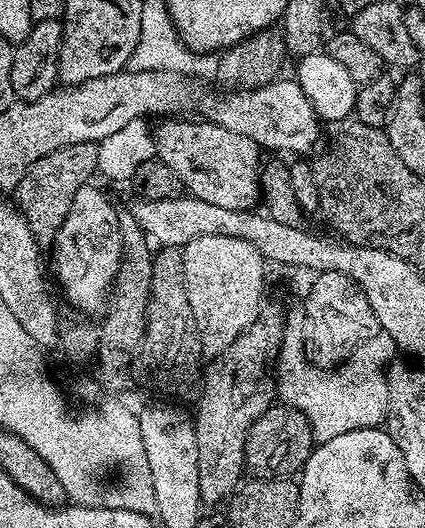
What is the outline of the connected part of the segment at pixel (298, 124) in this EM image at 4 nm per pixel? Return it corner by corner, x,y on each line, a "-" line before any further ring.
277,80
265,86
254,86
243,92
220,92
215,94
208,90
196,102
196,110
201,119
218,124
222,128
230,128
230,132
238,132
242,136
250,136
265,151
285,150
290,156
304,156
307,150
312,150
320,142
320,126
322,119
310,104
310,100
302,92
300,83
295,80

